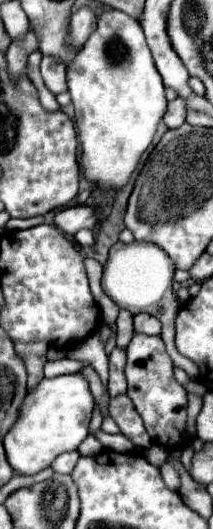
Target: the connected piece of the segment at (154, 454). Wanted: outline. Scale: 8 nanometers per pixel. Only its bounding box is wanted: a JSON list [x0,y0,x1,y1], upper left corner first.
[143,445,169,465]

